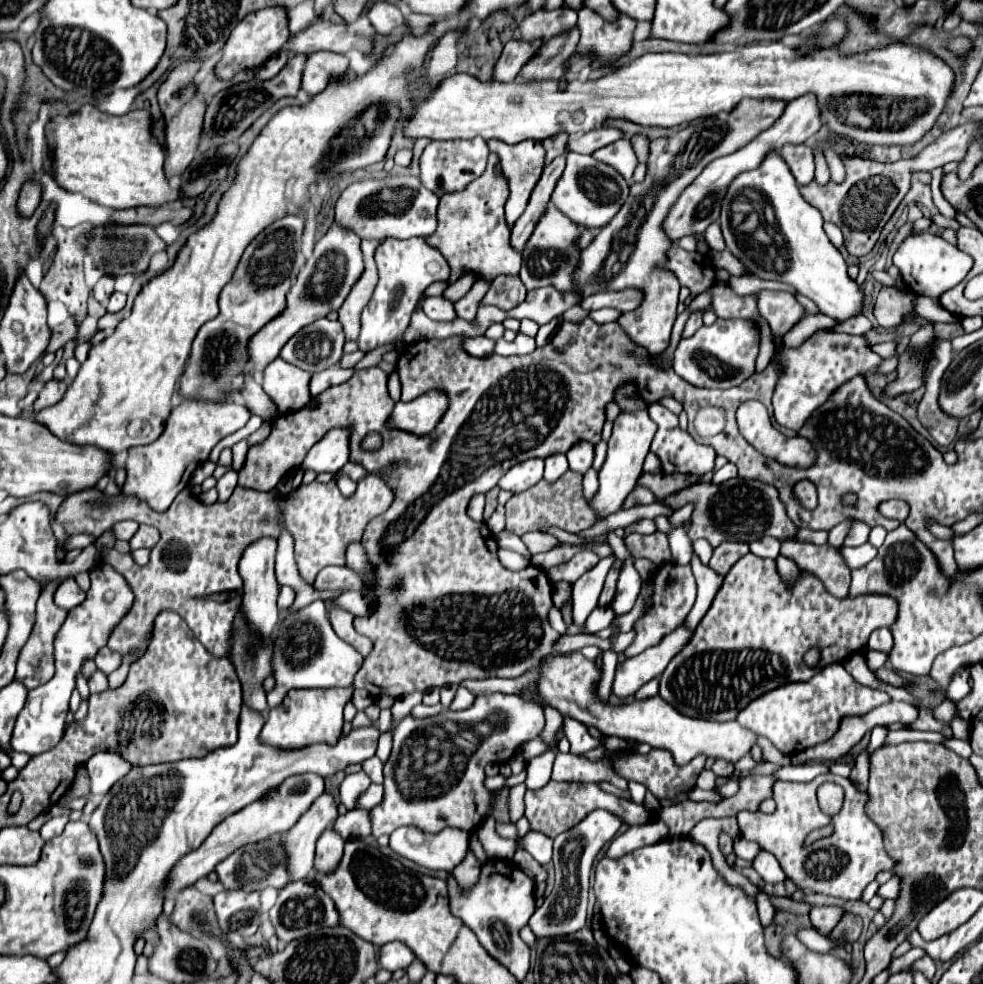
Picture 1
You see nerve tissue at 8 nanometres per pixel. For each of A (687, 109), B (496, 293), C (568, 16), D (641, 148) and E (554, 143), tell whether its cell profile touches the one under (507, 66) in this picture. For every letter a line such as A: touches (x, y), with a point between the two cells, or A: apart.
A: touches (503, 80)
B: apart
C: touches (531, 40)
D: apart
E: apart

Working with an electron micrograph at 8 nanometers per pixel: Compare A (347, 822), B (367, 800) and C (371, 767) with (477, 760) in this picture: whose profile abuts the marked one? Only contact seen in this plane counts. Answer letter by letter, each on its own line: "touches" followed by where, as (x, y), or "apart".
A: touches (370, 823)
B: touches (382, 799)
C: touches (383, 773)

